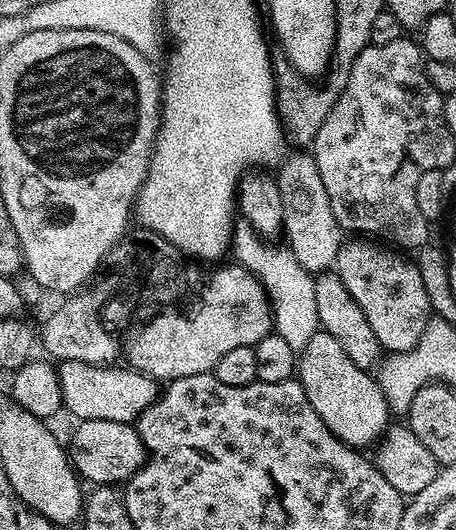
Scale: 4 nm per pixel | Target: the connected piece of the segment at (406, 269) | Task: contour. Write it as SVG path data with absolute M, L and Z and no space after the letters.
M347 239L339 246L333 266L349 295L357 299L357 307L365 311L373 335L377 335L388 354L404 353L414 347L433 316L418 264L402 256L406 257L394 248L367 239Z

